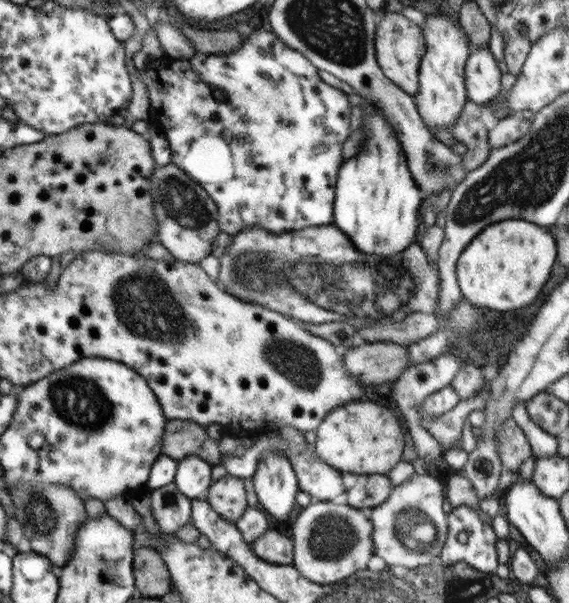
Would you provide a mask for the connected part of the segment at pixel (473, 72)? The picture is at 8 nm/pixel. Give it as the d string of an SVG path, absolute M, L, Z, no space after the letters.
M471 47L465 63L467 99L477 104L487 104L500 93L502 79L498 62L491 49Z

